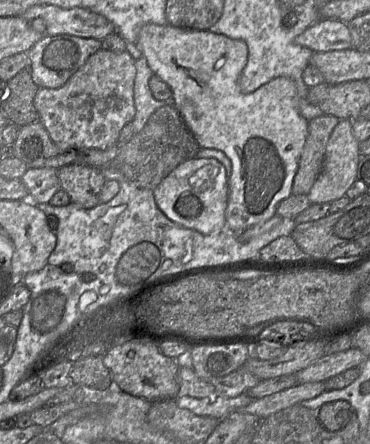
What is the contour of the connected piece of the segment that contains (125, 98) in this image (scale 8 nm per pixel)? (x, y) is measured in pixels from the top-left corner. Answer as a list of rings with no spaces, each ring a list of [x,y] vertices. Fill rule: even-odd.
[[[100,49],[58,89],[39,88],[34,106],[39,120],[59,147],[106,149],[118,143],[122,128],[135,116],[135,60],[127,52]]]

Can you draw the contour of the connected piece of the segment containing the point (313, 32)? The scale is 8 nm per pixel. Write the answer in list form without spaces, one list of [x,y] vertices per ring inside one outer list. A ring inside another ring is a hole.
[[[321,19],[295,38],[295,42],[314,52],[328,52],[352,48],[347,23]]]

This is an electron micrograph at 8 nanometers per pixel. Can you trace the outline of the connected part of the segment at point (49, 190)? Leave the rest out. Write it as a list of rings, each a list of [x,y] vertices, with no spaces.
[[[28,168],[21,180],[28,189],[29,199],[37,205],[46,205],[61,189],[57,169],[54,168]]]

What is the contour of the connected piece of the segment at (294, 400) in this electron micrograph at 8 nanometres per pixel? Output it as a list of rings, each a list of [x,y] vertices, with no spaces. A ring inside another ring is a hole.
[[[324,382],[297,384],[263,398],[253,399],[250,404],[236,411],[252,414],[258,418],[266,418],[304,400],[315,398],[324,391]]]

